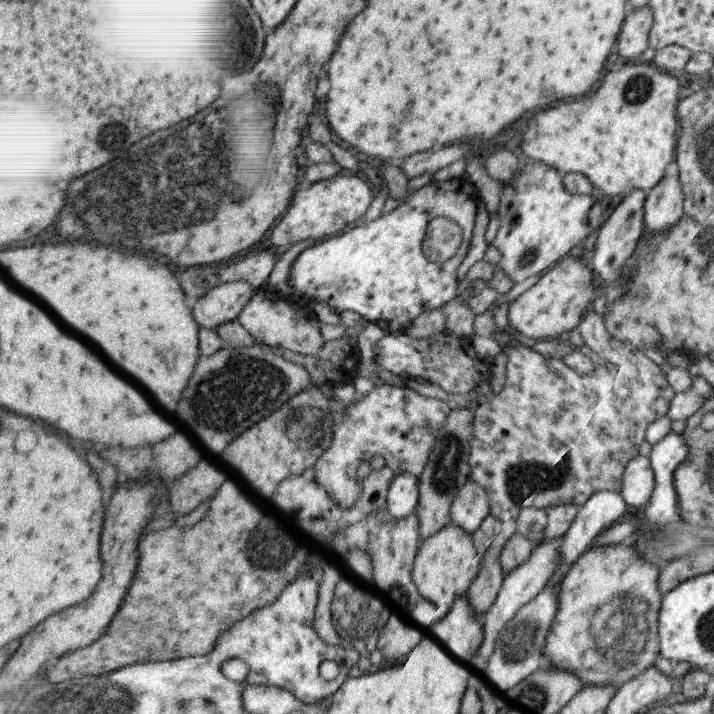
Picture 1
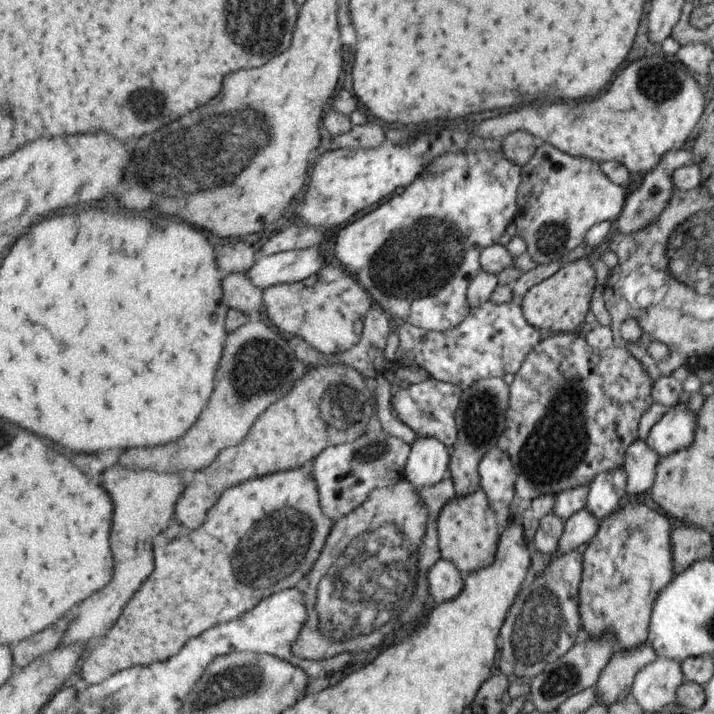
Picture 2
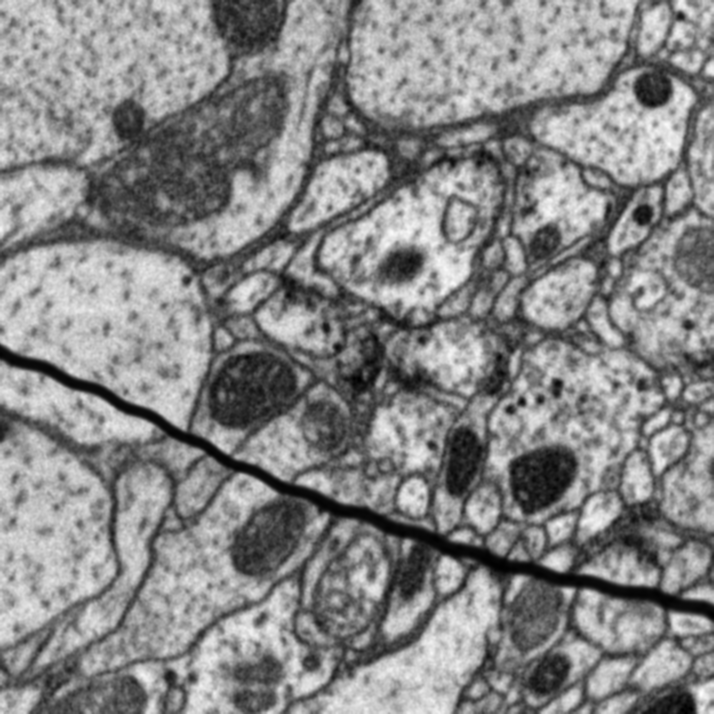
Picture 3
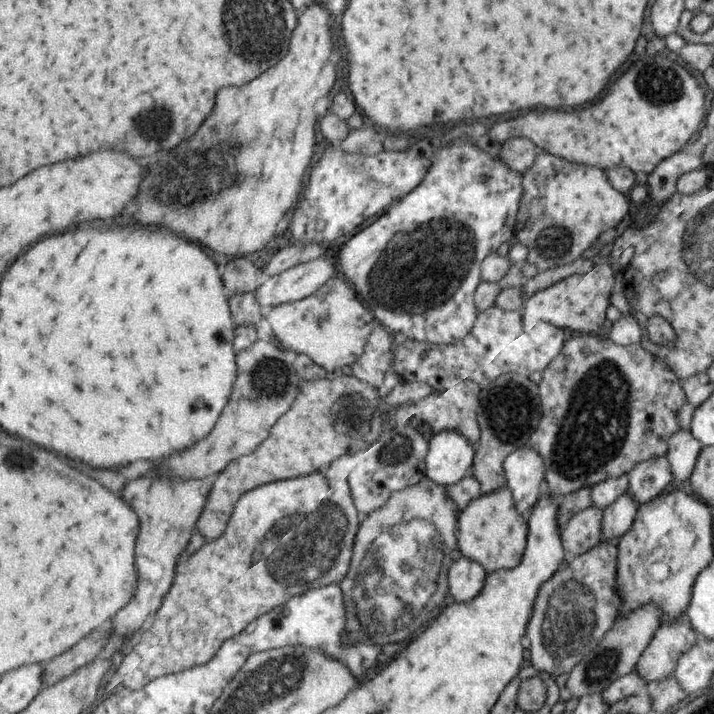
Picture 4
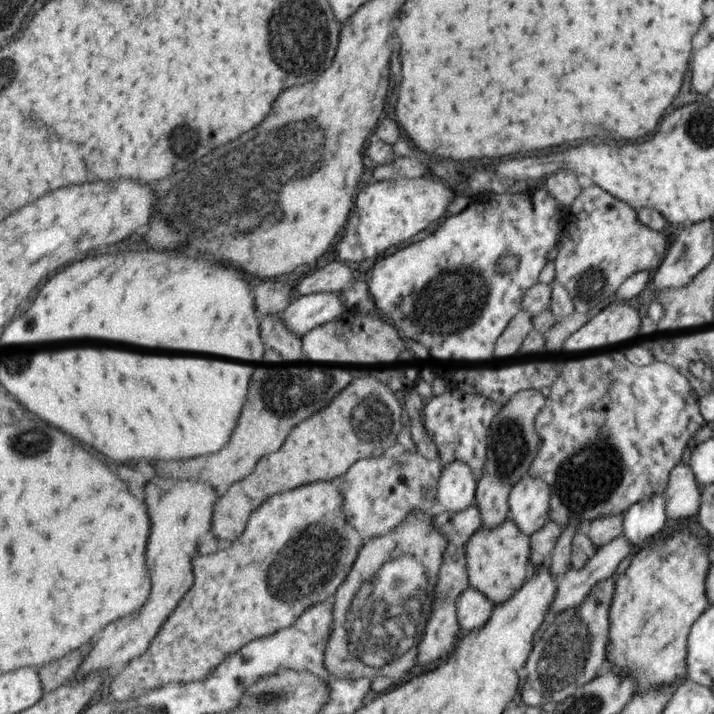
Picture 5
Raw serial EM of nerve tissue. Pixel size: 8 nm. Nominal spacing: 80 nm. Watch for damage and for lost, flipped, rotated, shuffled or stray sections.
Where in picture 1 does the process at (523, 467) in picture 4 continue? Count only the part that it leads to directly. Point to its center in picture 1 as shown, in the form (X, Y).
(471, 508)

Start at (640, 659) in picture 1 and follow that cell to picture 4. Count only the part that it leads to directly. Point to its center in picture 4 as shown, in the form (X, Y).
(670, 544)

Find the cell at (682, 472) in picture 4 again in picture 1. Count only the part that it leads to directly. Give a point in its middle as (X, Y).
(638, 479)

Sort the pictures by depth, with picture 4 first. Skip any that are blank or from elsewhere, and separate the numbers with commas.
4, 2, 5, 3, 1

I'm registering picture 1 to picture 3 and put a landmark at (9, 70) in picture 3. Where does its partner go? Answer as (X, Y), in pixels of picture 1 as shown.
(2, 91)

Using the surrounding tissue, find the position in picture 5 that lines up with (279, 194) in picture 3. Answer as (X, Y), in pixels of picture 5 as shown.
(327, 221)

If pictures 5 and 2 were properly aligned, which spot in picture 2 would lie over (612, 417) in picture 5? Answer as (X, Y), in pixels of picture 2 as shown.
(569, 400)

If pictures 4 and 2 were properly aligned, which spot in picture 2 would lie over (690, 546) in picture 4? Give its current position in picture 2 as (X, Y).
(654, 557)

